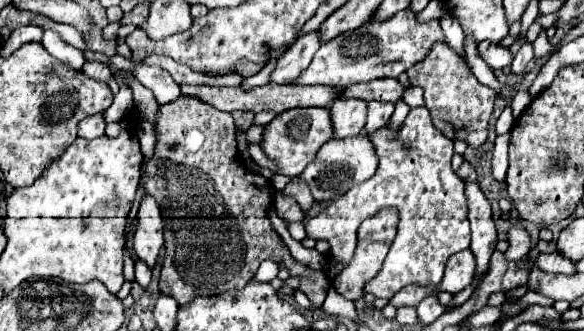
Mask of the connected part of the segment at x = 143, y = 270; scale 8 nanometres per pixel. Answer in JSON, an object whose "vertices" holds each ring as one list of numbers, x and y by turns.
{"vertices":[[137,260,137,264,135,264,135,282,137,282,141,288,145,288,145,290,147,290,147,286,149,286,149,282,151,282,151,270,149,270,149,266,147,266,145,262,141,262,141,260]]}

